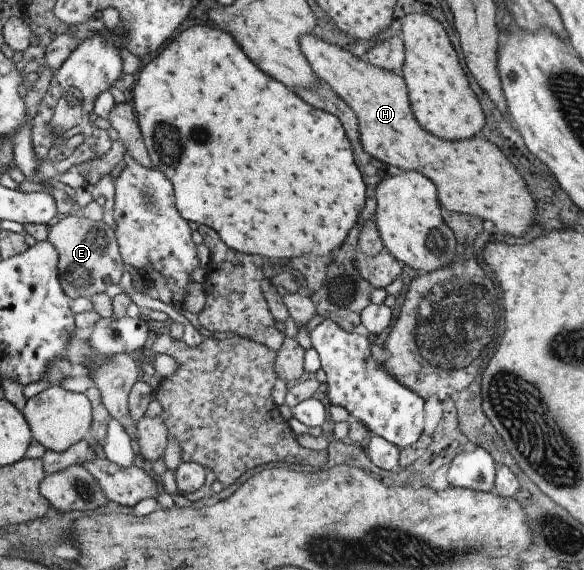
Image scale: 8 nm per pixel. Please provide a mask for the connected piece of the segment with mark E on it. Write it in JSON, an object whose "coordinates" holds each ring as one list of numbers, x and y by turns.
{"coordinates":[[69,215,50,227,46,240,59,256,57,262,60,286,71,300,76,297,89,299,92,294,104,292,109,284,116,284,124,270,117,240,112,229,103,221,91,221,80,215]]}

